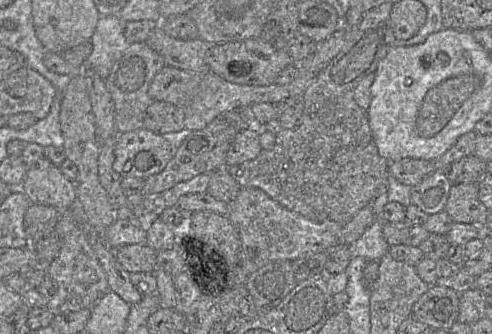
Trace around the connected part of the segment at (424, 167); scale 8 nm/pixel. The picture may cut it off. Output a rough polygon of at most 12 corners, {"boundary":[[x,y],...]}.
{"boundary":[[405,158],[388,177],[416,186],[437,170],[436,160]]}

